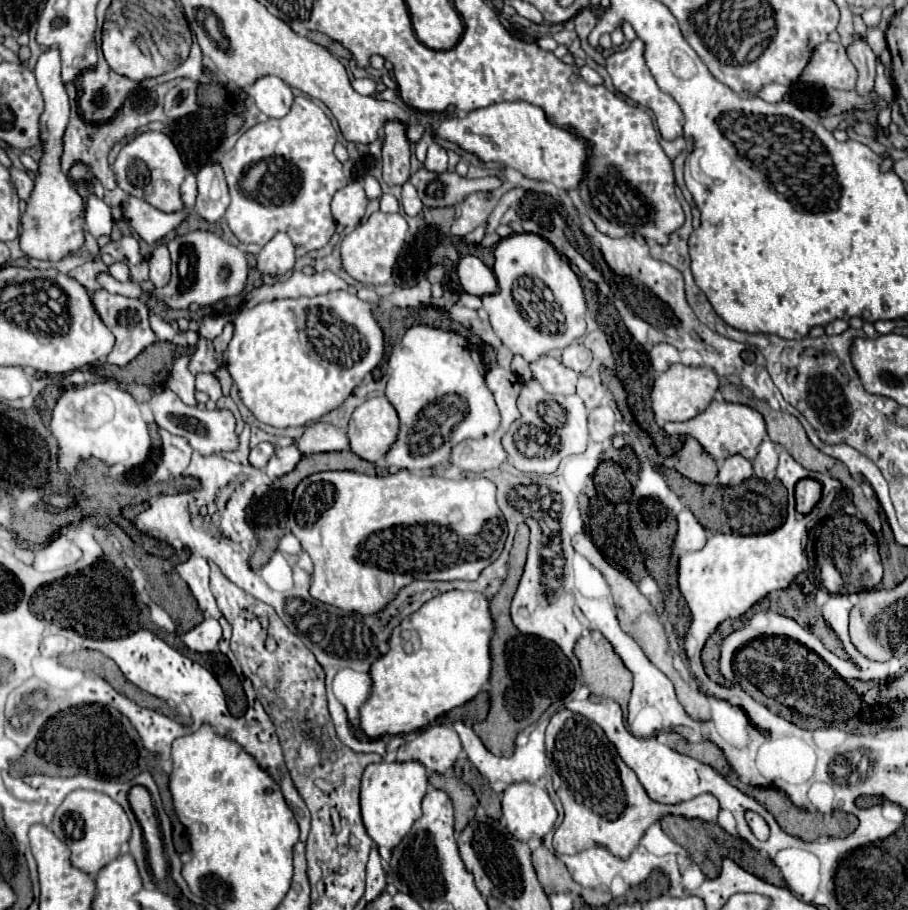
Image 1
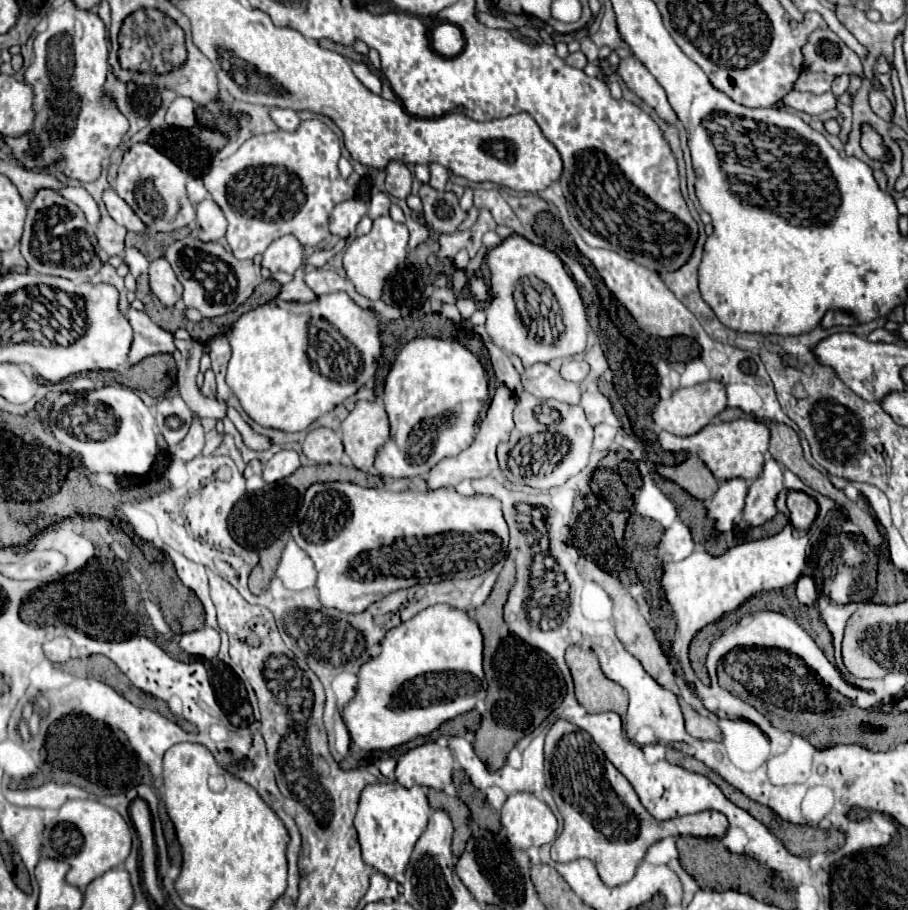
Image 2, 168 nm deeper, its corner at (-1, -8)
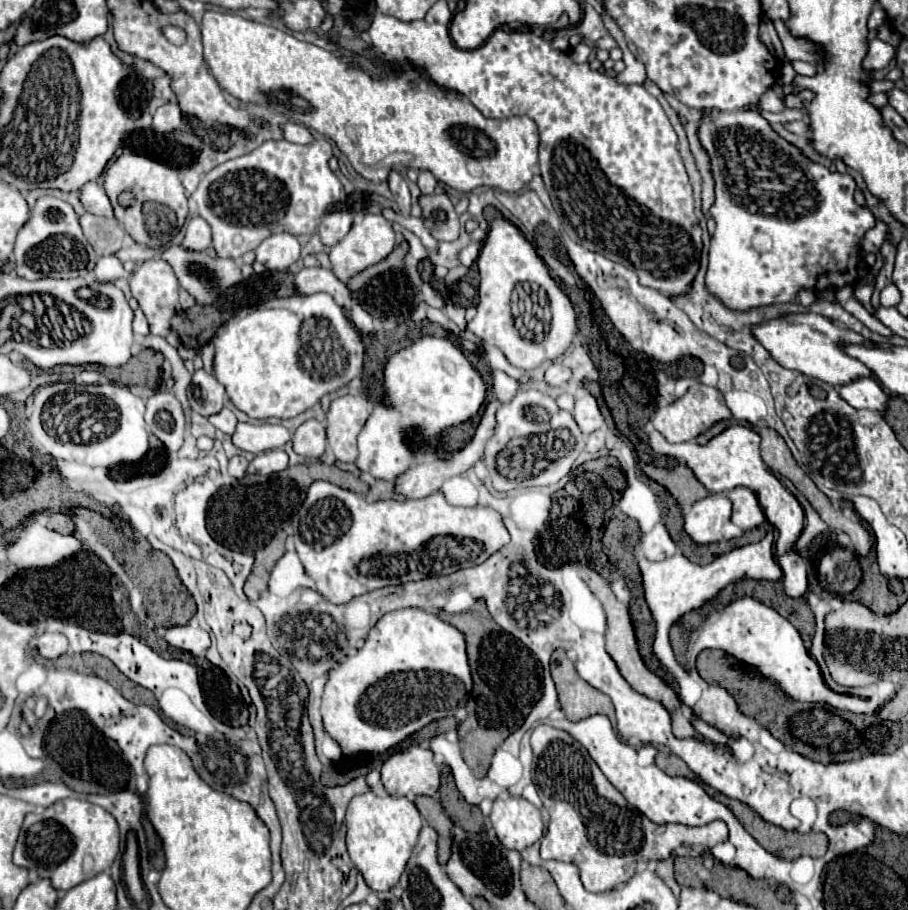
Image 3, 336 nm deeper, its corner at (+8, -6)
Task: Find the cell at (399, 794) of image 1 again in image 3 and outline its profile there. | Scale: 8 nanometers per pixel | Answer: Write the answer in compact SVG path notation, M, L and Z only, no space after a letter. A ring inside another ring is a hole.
M367 791L351 799L345 821L349 857L365 877L367 885L373 891L387 891L395 887L423 825L421 813L419 809L415 809L415 803L411 803L407 797L379 797L373 791Z

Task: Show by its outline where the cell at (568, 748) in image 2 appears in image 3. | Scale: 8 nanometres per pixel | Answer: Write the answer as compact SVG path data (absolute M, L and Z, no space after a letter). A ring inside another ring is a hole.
M539 725L531 735L531 747L533 755L537 757L539 797L551 815L547 833L541 839L541 859L559 859L575 863L581 871L581 881L587 891L609 891L615 885L629 881L639 863L645 863L649 859L667 859L669 853L683 843L697 843L711 849L727 839L727 825L723 821L711 821L703 827L689 827L679 823L657 825L649 821L641 811L629 807L627 799L609 783L609 779L601 773L597 763L587 753L587 749L579 741L575 741L567 731L555 729L551 725Z

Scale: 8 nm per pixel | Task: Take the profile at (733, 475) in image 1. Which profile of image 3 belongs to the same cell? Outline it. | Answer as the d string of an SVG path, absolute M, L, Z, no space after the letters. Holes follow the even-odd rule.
M725 493L707 495L685 513L685 531L695 543L721 541L721 527L731 519L731 501Z

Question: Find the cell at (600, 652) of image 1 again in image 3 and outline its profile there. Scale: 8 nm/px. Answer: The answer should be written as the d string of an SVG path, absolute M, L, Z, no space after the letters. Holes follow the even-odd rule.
M557 649L551 657L551 675L559 693L559 705L571 721L579 721L597 713L615 721L611 699L579 677L573 661L567 659L563 649Z

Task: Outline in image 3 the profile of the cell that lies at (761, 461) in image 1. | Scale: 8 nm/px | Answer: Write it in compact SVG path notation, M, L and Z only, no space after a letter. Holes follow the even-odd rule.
M735 487L727 493L727 497L733 503L733 517L731 521L741 527L743 531L753 529L761 523L765 523L765 513L759 507L759 501L755 497L755 493L747 487Z

